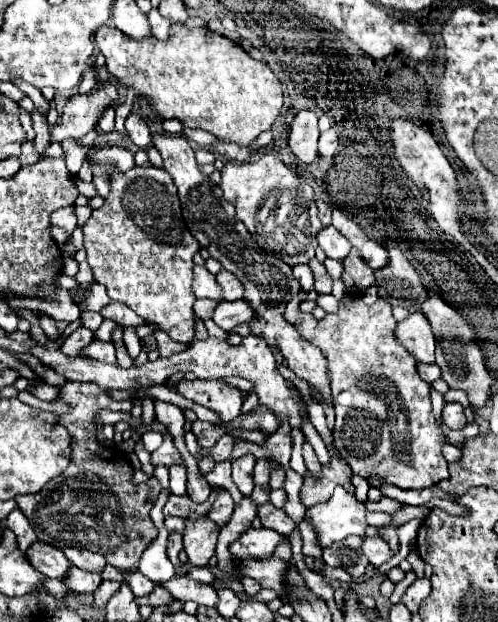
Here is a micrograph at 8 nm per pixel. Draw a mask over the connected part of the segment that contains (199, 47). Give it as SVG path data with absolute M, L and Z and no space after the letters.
M181 25L171 31L171 37L161 41L155 37L135 41L115 27L101 27L95 35L99 51L107 59L109 73L125 87L135 87L139 95L151 99L153 109L163 119L179 119L183 127L203 129L217 135L221 141L235 141L239 145L253 143L267 131L281 113L283 91L281 81L265 61L253 59L241 45L209 29L187 29Z

